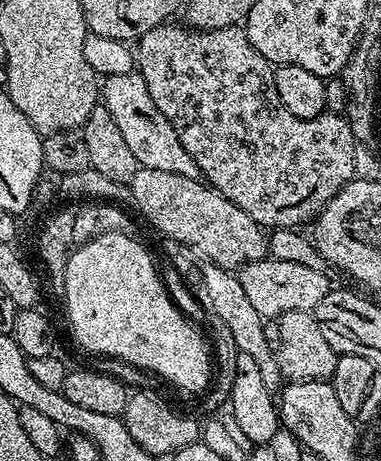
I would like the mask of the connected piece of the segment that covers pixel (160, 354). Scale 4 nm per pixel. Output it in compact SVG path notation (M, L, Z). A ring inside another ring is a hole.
M98 233L70 254L65 267L62 298L68 308L72 333L82 348L101 358L116 358L145 374L153 373L184 393L203 394L214 372L209 338L205 334L203 337L197 322L186 317L181 306L172 301L161 281L161 270L152 262L147 247L134 237L127 233Z

